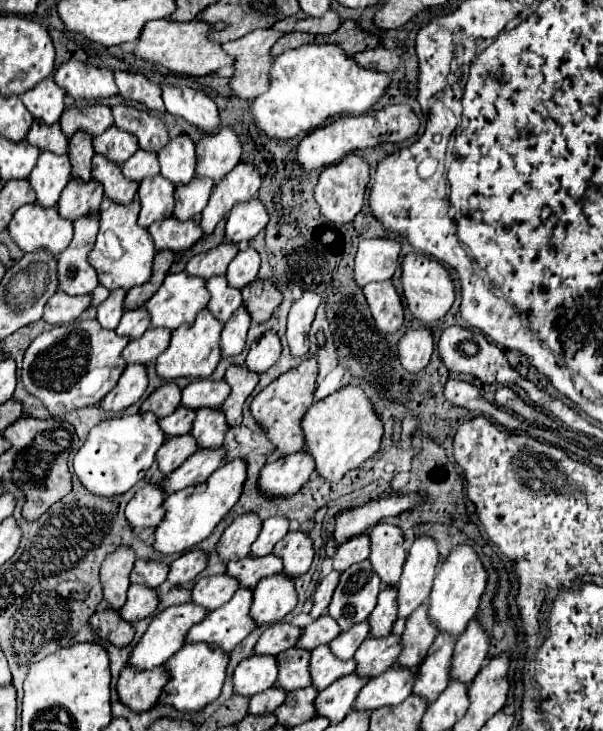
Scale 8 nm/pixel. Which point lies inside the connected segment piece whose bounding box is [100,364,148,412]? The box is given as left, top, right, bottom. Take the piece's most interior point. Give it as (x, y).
(132, 384)

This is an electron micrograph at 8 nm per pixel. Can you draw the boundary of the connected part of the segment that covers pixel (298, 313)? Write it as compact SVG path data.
M306 290L300 300L296 300L288 314L288 344L292 356L306 356L308 354L308 330L314 320L316 308L320 304L320 296L312 290Z

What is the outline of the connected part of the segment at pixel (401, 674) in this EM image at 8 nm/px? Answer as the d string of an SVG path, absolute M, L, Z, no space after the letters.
M394 664L384 674L372 678L358 694L354 708L358 710L376 710L380 706L394 706L404 702L412 694L412 682L416 672L400 668Z

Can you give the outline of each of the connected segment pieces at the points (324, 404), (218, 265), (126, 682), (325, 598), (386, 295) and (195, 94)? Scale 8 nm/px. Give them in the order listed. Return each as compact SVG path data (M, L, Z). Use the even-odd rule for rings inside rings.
M342 386L334 394L314 402L304 414L302 430L306 438L304 450L314 456L316 470L328 482L338 482L348 470L354 470L368 460L380 448L380 438L384 432L382 420L360 386Z
M224 240L216 248L192 256L186 264L186 272L192 276L202 276L204 280L218 274L226 274L226 268L232 262L232 258L238 254L238 250L240 246L232 246L232 242Z
M124 666L118 680L118 694L128 708L144 712L156 704L160 690L164 690L164 682L168 682L168 670L162 666L152 670L136 670L134 666Z
M332 570L326 578L322 578L322 582L320 582L320 586L318 586L316 594L314 594L314 606L312 606L312 612L310 612L310 616L314 620L328 612L328 602L330 602L332 594L334 594L334 590L338 586L338 580L340 580L340 572L336 572L336 570Z
M372 282L364 286L364 296L368 300L368 308L376 320L376 326L382 332L394 332L404 322L404 308L400 296L392 284L388 282Z
M166 84L162 86L162 98L170 114L182 116L184 120L198 126L204 132L218 130L220 116L208 90Z

